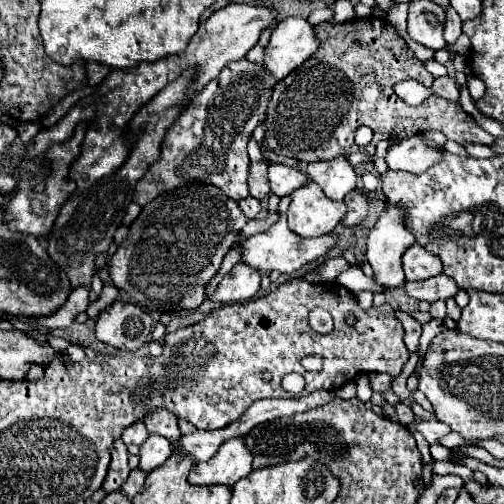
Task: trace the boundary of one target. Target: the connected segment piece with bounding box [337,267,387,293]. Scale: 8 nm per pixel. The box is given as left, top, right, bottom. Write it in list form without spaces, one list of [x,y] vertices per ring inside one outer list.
[[[349,267],[347,271],[343,271],[339,277],[337,277],[337,283],[341,283],[343,287],[347,287],[349,291],[353,293],[359,293],[359,291],[371,291],[371,293],[385,293],[387,289],[381,289],[379,283],[371,277],[367,277],[361,267]]]

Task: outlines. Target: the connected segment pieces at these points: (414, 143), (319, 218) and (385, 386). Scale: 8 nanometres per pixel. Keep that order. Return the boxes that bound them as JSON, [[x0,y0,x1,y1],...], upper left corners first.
[[385,135,445,175],[289,183,347,237],[371,375,398,407]]

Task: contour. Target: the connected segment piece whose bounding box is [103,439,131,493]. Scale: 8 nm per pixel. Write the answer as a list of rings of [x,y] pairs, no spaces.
[[[115,439],[113,443],[113,453],[111,453],[111,465],[109,465],[109,473],[107,473],[107,479],[103,483],[103,489],[107,493],[111,491],[119,491],[121,485],[125,483],[125,479],[129,477],[129,453],[127,453],[127,447],[121,439]]]

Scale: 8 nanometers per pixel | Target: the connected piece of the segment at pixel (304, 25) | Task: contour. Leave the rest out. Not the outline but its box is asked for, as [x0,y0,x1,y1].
[265,17,321,79]

